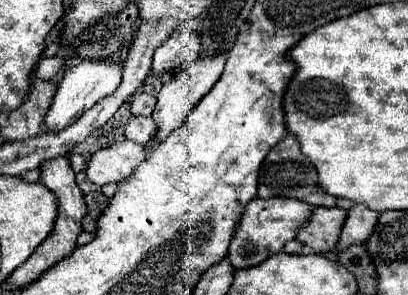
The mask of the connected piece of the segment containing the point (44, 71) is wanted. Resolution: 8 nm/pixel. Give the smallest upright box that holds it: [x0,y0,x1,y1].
[34,55,64,81]

